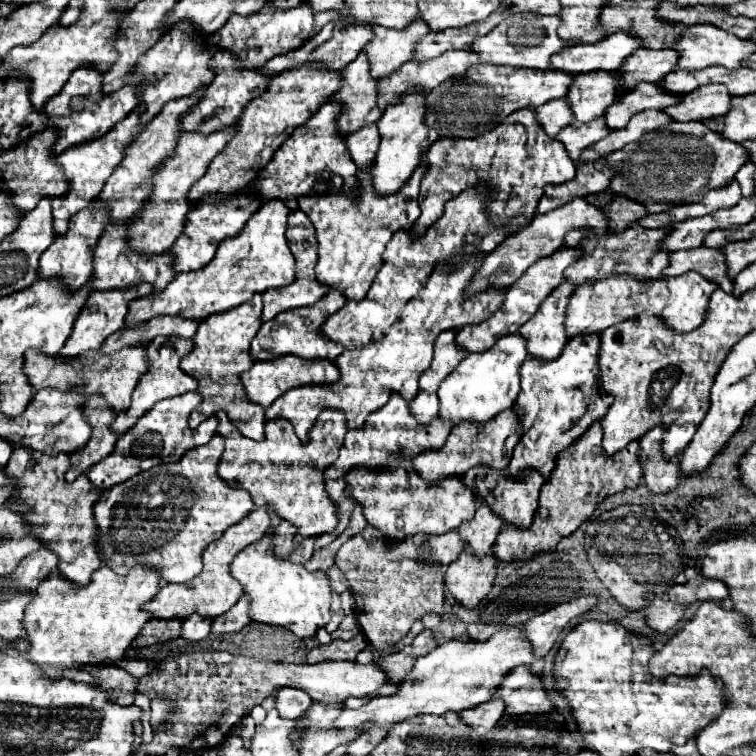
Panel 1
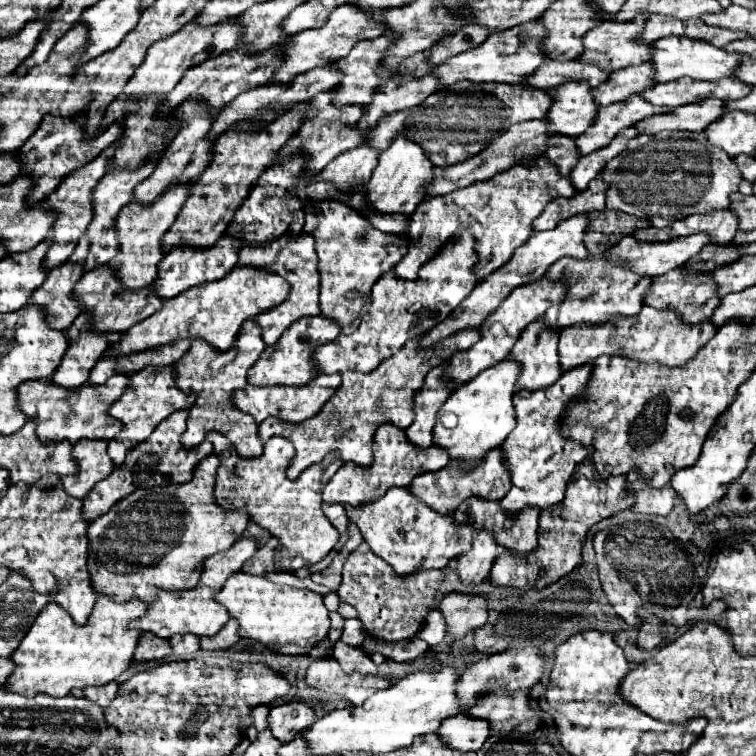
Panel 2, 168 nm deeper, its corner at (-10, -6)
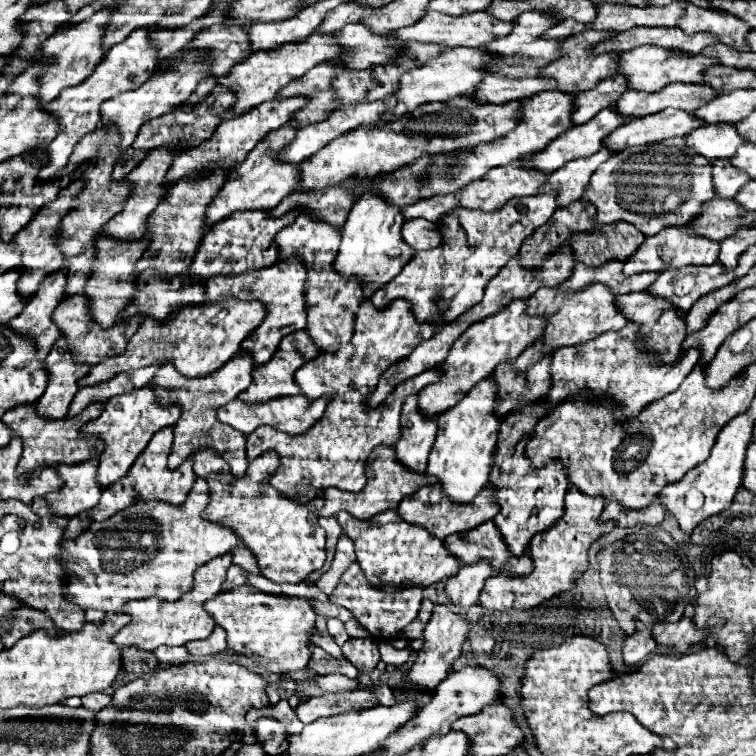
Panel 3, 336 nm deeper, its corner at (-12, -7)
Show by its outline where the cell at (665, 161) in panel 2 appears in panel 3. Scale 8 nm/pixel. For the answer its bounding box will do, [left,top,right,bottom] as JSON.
[582,136,716,236]

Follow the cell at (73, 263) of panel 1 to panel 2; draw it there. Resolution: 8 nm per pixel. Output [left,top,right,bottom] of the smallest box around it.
[28,241,88,331]

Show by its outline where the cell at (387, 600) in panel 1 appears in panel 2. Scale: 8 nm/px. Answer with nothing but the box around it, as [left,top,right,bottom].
[338,543,444,641]

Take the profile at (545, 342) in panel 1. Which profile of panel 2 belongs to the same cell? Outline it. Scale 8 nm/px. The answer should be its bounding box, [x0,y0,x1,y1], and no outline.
[510,321,562,391]

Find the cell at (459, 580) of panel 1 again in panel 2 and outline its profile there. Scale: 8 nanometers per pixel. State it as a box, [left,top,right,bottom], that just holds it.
[438,593,488,641]

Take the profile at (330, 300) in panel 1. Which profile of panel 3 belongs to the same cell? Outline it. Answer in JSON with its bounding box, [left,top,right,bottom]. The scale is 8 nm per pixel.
[238,330,318,402]

